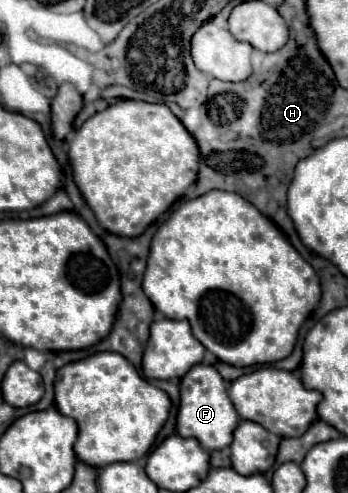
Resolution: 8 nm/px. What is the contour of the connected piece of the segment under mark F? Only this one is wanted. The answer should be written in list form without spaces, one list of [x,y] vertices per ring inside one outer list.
[[[195,365],[181,379],[181,401],[177,411],[177,433],[181,437],[193,437],[205,451],[225,449],[233,439],[233,431],[239,423],[239,415],[227,395],[225,381],[211,365]]]

